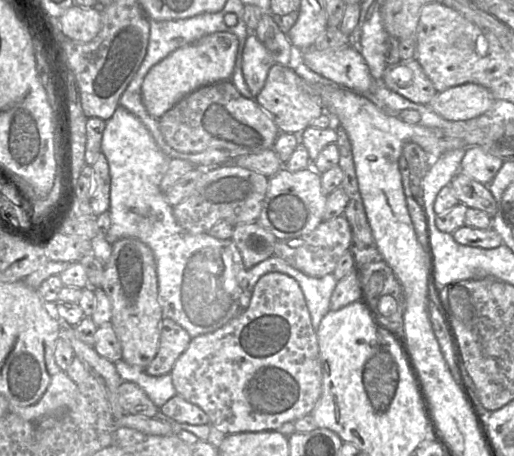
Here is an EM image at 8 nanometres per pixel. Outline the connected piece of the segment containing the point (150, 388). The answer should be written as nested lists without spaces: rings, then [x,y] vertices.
[[[118,360],[114,364],[121,379],[138,385],[157,408],[160,408],[170,398],[177,395],[170,374],[149,375],[124,360]]]

